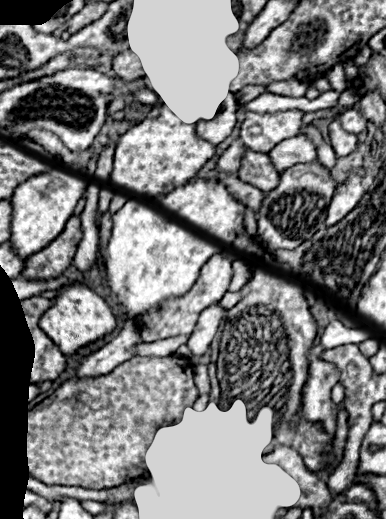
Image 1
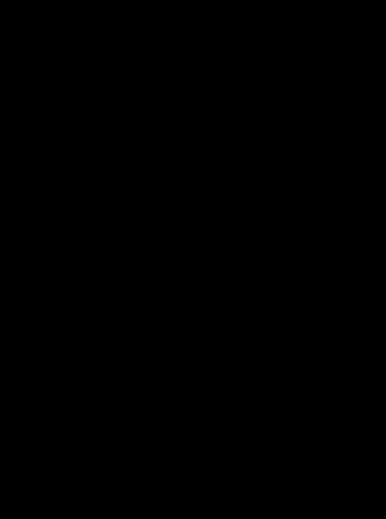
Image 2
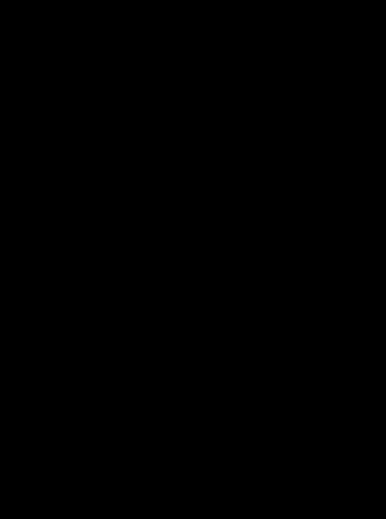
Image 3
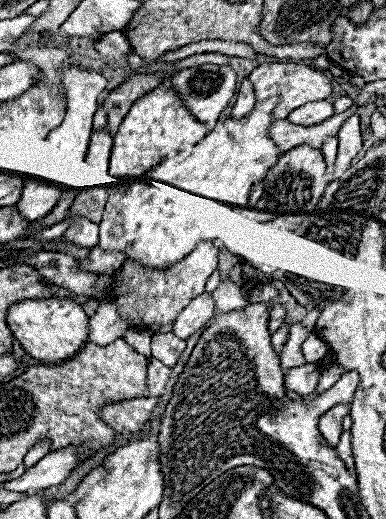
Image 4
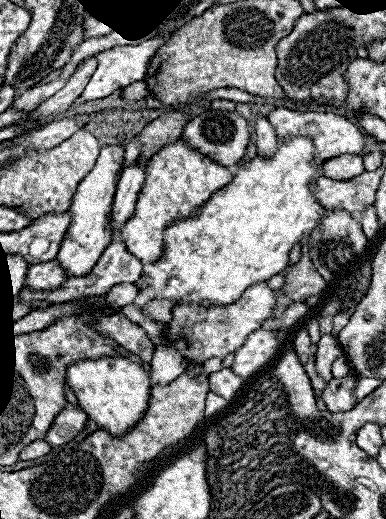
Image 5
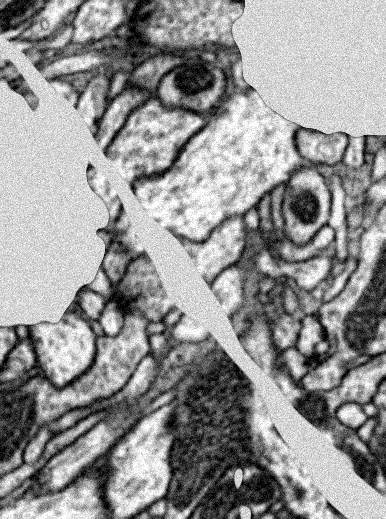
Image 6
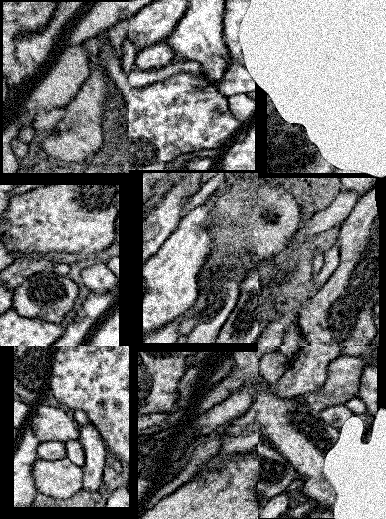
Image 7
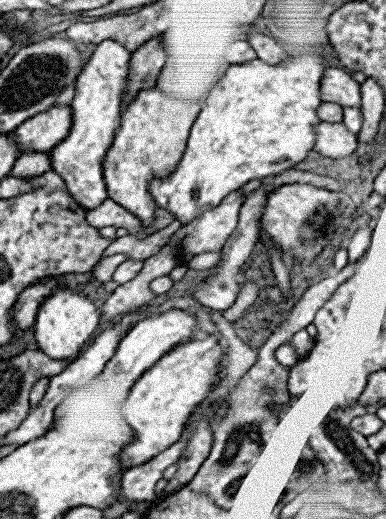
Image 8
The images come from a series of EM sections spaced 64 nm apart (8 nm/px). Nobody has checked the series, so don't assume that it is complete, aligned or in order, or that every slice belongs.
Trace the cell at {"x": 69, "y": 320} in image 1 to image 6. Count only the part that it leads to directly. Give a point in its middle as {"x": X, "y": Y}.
{"x": 64, "y": 343}

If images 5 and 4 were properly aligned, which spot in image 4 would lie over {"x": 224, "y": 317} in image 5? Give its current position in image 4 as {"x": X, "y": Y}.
{"x": 177, "y": 271}

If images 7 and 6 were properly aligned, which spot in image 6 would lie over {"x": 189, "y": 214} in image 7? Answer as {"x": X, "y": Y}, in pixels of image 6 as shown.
{"x": 165, "y": 403}

